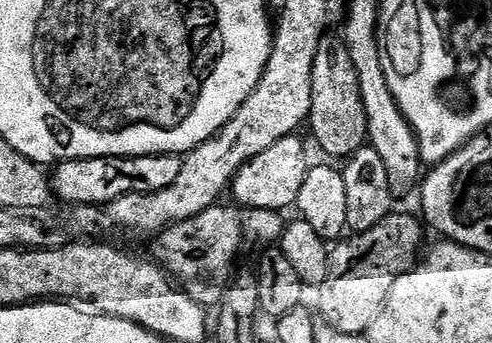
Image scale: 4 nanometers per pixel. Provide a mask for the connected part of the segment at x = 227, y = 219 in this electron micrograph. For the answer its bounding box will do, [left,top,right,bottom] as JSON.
[153,203,284,307]

